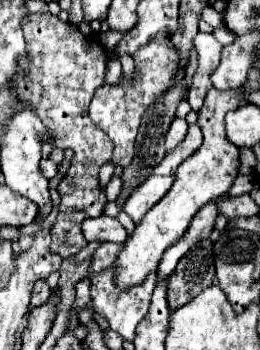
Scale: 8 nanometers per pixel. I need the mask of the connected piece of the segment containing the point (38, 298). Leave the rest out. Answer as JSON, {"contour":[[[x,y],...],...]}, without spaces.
{"contour":[[[39,279],[39,281],[35,283],[35,287],[33,287],[31,305],[33,305],[33,307],[39,307],[39,305],[43,305],[49,297],[51,297],[51,289],[49,289],[47,281],[45,281],[45,279]]]}

